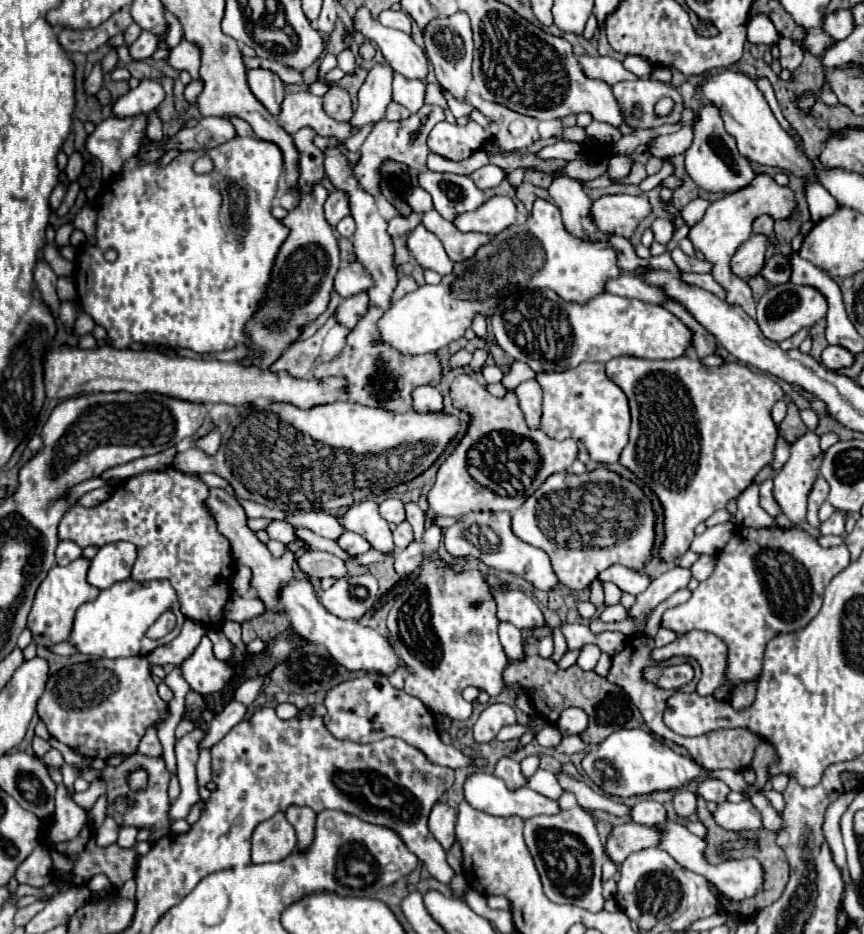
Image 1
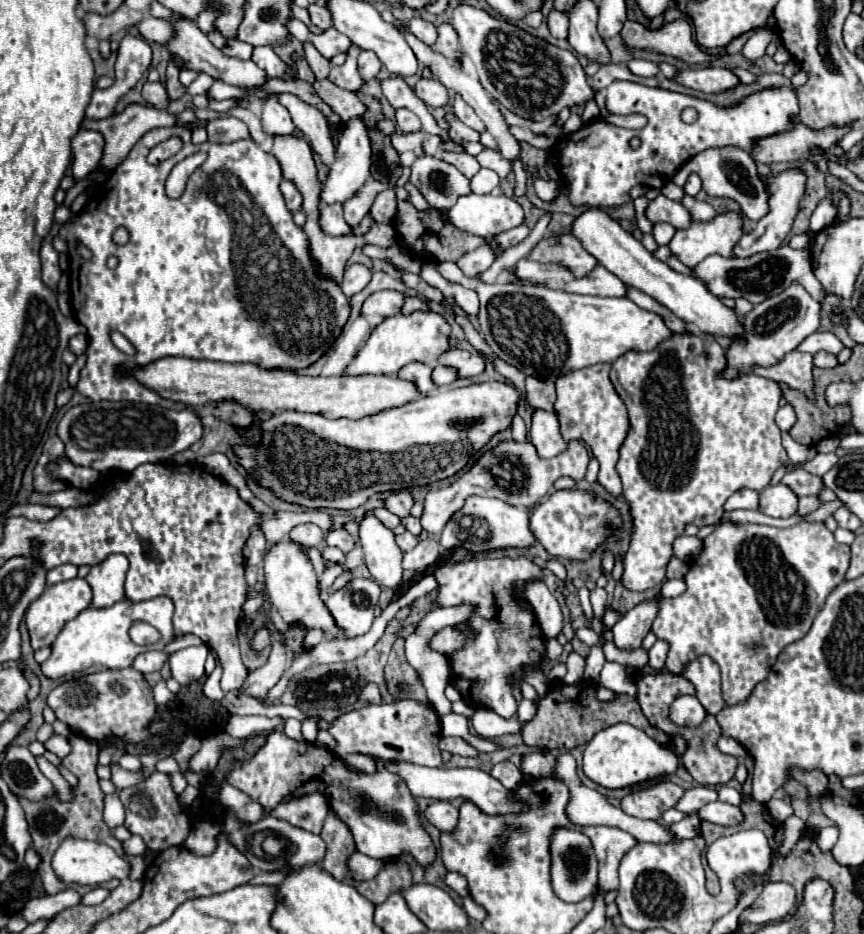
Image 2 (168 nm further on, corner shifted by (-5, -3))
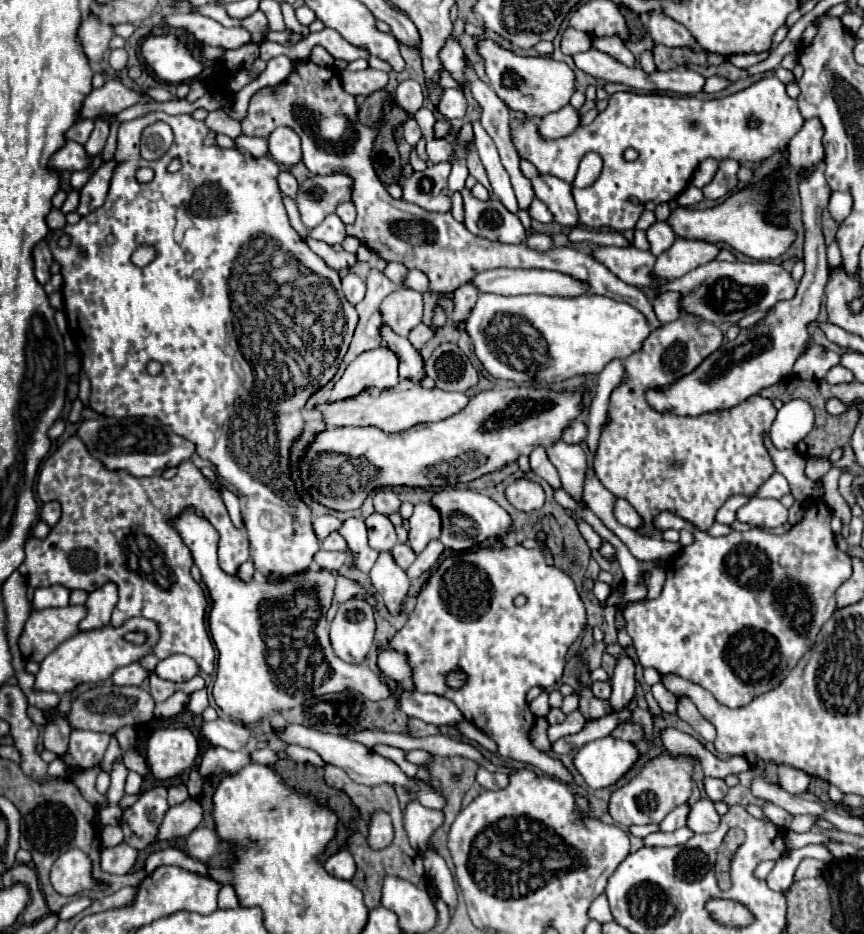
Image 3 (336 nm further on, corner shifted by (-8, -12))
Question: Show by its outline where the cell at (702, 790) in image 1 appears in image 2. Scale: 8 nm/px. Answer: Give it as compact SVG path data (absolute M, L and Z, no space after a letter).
M692 787L684 793L684 797L676 805L676 809L684 811L684 813L692 813L692 811L696 811L716 799L718 799L718 791L714 787Z

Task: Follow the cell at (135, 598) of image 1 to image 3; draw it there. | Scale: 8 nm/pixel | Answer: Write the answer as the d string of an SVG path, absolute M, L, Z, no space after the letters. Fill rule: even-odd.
M135 618L135 620L127 620L127 624L123 624L123 628L111 628L105 626L103 630L91 630L91 632L77 632L73 638L69 638L67 642L63 642L57 650L53 650L41 664L39 664L39 672L35 674L35 690L45 690L45 692L69 692L75 686L83 684L83 682L103 682L111 678L111 672L115 672L115 668L127 666L131 662L137 662L141 656L151 654L151 644L155 644L155 640L159 640L159 628L155 628L153 620L143 620L143 618ZM127 632L143 632L145 634L145 642L143 644L133 644L125 640Z

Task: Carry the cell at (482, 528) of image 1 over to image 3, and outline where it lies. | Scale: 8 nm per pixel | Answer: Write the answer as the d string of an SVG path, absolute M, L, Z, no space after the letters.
M449 488L433 492L429 498L429 504L439 510L441 516L441 536L439 540L453 550L471 550L473 546L481 544L487 538L501 538L511 530L511 518L509 514L491 498L473 492L469 488Z

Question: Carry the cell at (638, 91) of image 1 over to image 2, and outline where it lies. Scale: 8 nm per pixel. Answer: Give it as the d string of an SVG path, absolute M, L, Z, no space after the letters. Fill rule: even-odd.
M632 81L612 83L608 87L606 109L616 115L640 113L648 117L648 123L644 129L620 129L604 119L596 119L586 123L576 133L560 139L554 155L558 157L562 181L566 187L570 187L570 201L574 205L614 207L628 203L628 191L634 185L662 189L692 155L708 147L738 145L750 151L754 139L788 131L792 127L790 117L798 113L796 93L790 89L766 89L762 93L750 95L734 109L722 109L704 99L666 89L654 89ZM684 107L694 107L698 111L698 119L692 125L686 125L680 119ZM632 137L642 141L638 149L630 147Z

